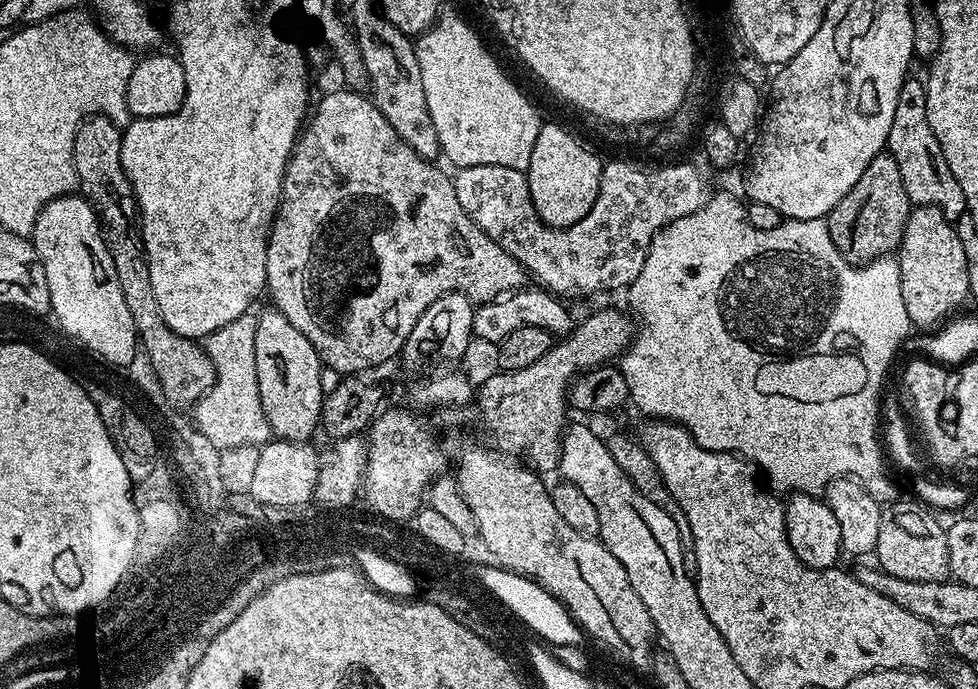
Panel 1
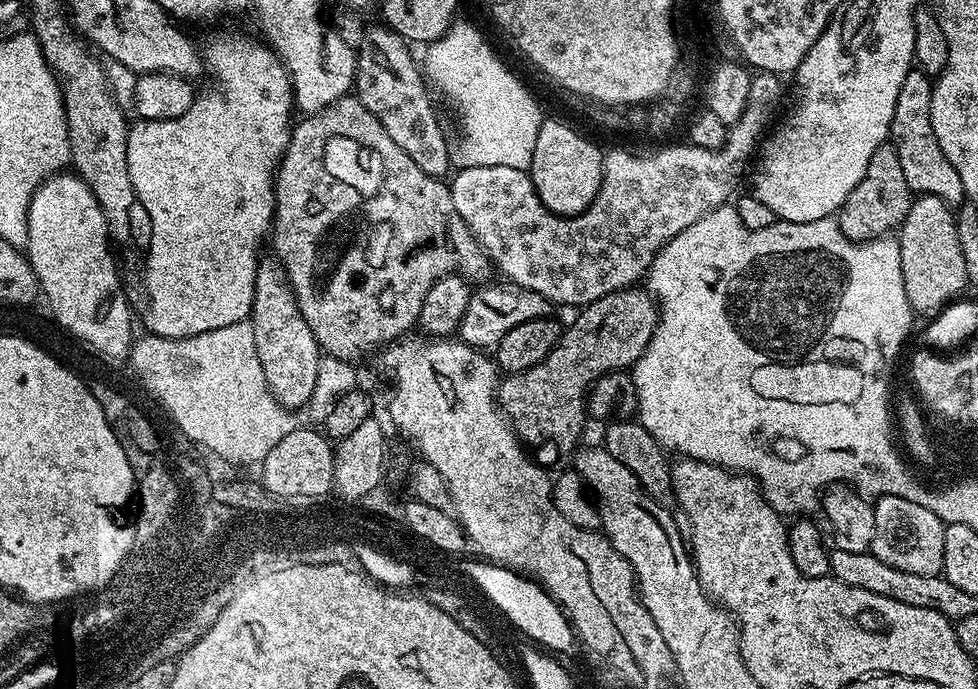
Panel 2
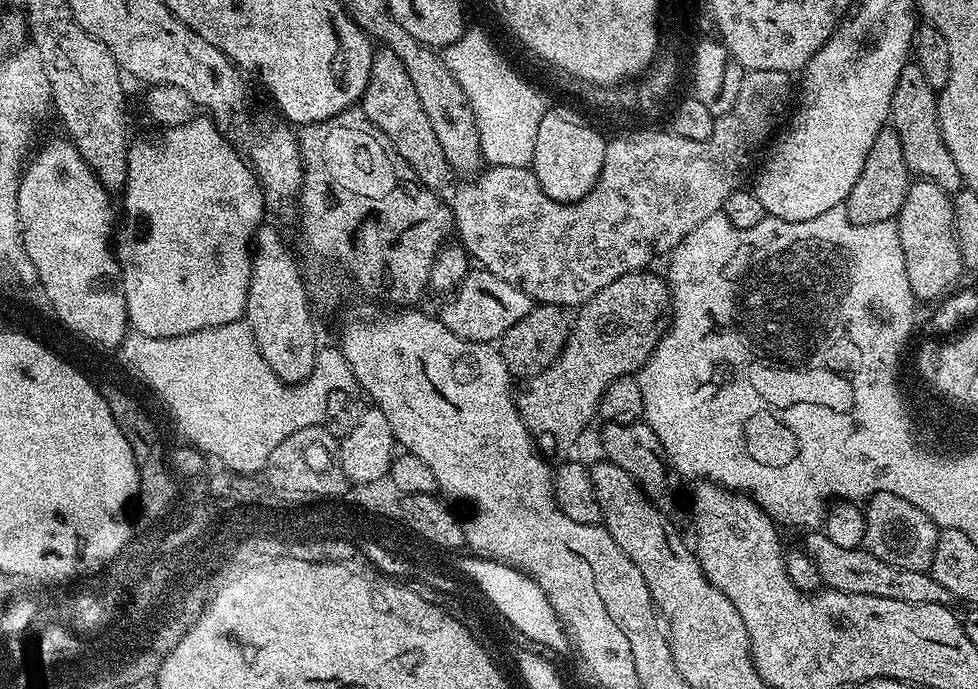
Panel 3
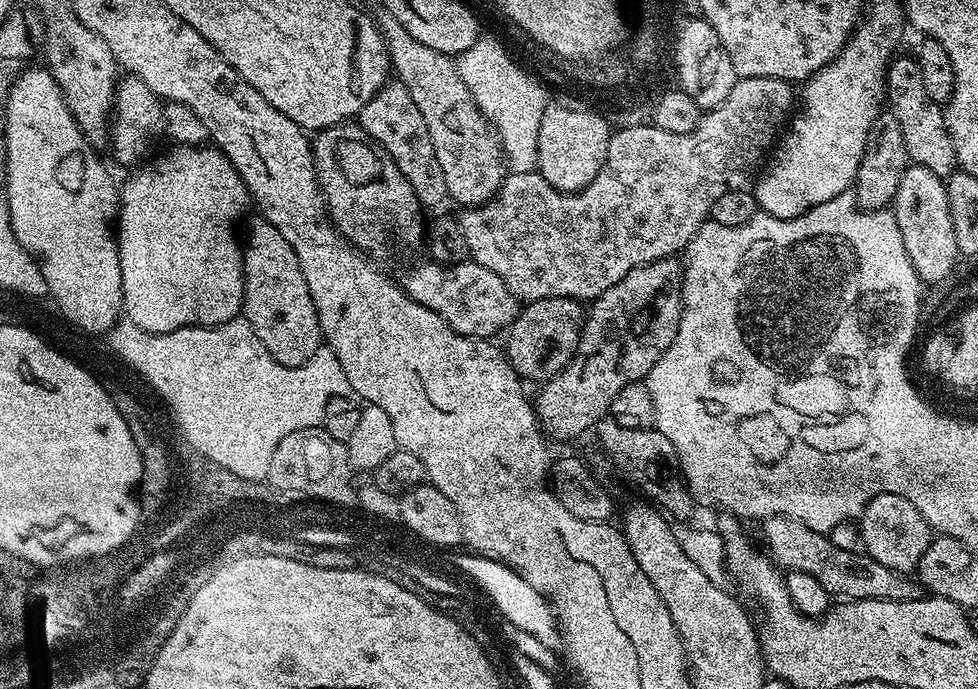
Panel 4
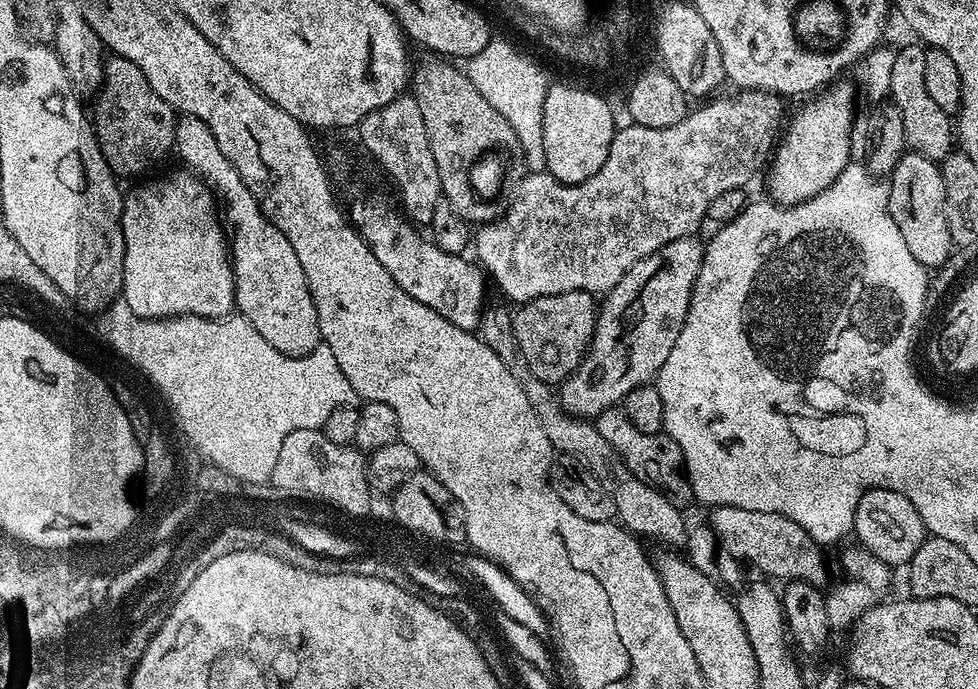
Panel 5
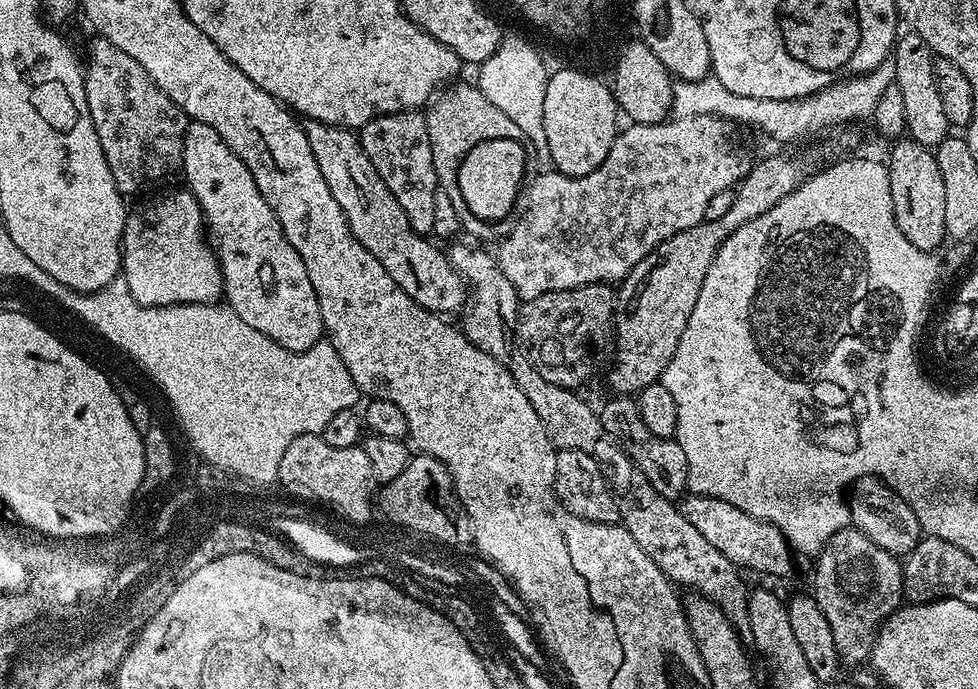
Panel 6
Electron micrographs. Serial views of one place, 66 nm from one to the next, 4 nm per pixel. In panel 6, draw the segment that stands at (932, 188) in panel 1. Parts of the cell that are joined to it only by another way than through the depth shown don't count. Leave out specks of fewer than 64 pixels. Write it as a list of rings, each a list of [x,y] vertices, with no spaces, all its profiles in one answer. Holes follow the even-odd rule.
[[[908,30],[897,39],[894,55],[897,64],[896,85],[902,90],[902,106],[906,106],[906,132],[922,146],[935,149],[950,134],[950,125],[942,111],[942,98],[938,98],[938,86],[934,82],[936,60],[930,46],[922,42],[917,32]]]

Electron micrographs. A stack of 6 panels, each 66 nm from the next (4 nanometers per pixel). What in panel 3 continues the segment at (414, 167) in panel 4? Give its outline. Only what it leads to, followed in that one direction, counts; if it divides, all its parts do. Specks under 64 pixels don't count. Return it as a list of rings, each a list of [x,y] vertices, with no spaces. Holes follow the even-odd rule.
[[[381,47],[373,51],[370,78],[360,97],[359,107],[363,108],[366,118],[390,138],[394,150],[414,170],[421,184],[433,190],[441,190],[448,184],[448,179],[454,176],[450,162],[446,162],[446,154],[442,154],[442,145],[430,126],[430,118],[426,118],[426,110],[422,110],[422,102],[418,102],[418,93],[410,82],[410,74],[406,74],[406,66],[398,62],[398,54],[389,48]]]

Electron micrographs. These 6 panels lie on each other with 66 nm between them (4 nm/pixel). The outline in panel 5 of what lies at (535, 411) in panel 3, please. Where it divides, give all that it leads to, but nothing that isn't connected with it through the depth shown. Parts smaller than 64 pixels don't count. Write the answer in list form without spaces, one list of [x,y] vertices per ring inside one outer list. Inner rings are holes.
[[[695,235],[683,236],[642,262],[634,262],[622,274],[622,282],[603,297],[584,361],[558,388],[558,403],[568,415],[595,418],[602,410],[617,407],[630,390],[655,381],[686,322],[692,287],[704,257],[705,241],[696,239]]]

